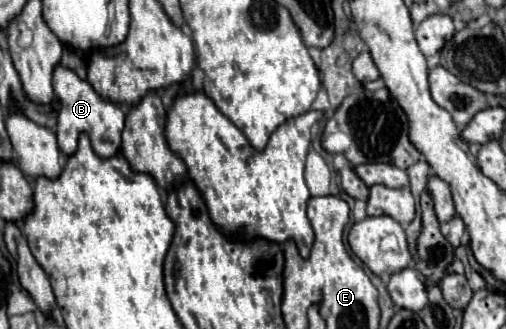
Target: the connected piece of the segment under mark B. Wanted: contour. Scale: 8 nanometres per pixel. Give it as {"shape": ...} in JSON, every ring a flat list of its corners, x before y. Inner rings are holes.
{"shape":[[56,65,54,67,54,77,52,77,54,93,56,99,60,101,60,111,58,111,58,125,56,125,56,135,58,135,58,147,66,153,72,155,76,151,78,135,84,131,88,133,92,141,92,149,100,157,112,157,118,147,122,145,122,129,124,129,124,111,120,109,118,103,108,101,100,97,94,87,80,79,72,69]]}

